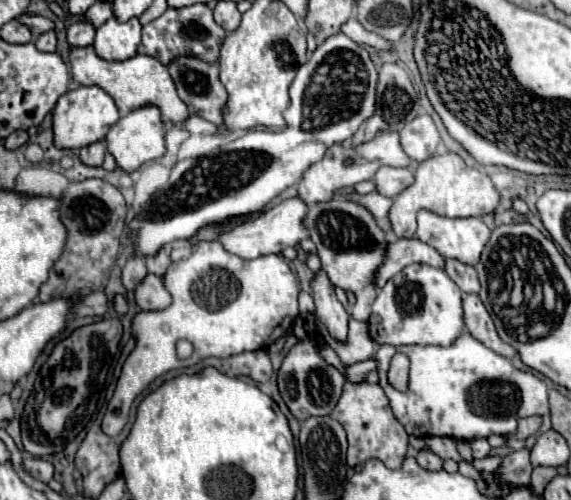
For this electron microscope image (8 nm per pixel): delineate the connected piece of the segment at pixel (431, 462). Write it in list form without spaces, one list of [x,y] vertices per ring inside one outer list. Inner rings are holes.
[[[430,449],[418,451],[416,461],[418,461],[420,467],[424,467],[424,469],[428,469],[428,471],[440,471],[440,469],[442,469],[442,459],[440,459],[436,453],[432,453]]]

